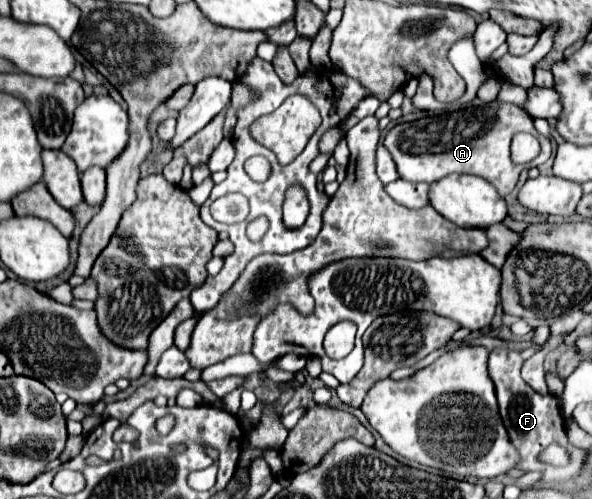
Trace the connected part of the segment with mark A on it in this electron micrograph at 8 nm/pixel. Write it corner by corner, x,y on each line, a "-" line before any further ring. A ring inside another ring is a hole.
493,100
489,104
475,102
459,110
395,124
383,144
391,152
399,176
409,182
433,184
449,174
475,174
489,180
501,196
507,196
515,188
523,170
541,166
551,156
551,142
537,134
533,118
527,116
523,108
501,100
-
517,132
533,134
541,142
539,156
527,164
515,164
511,160
511,140

